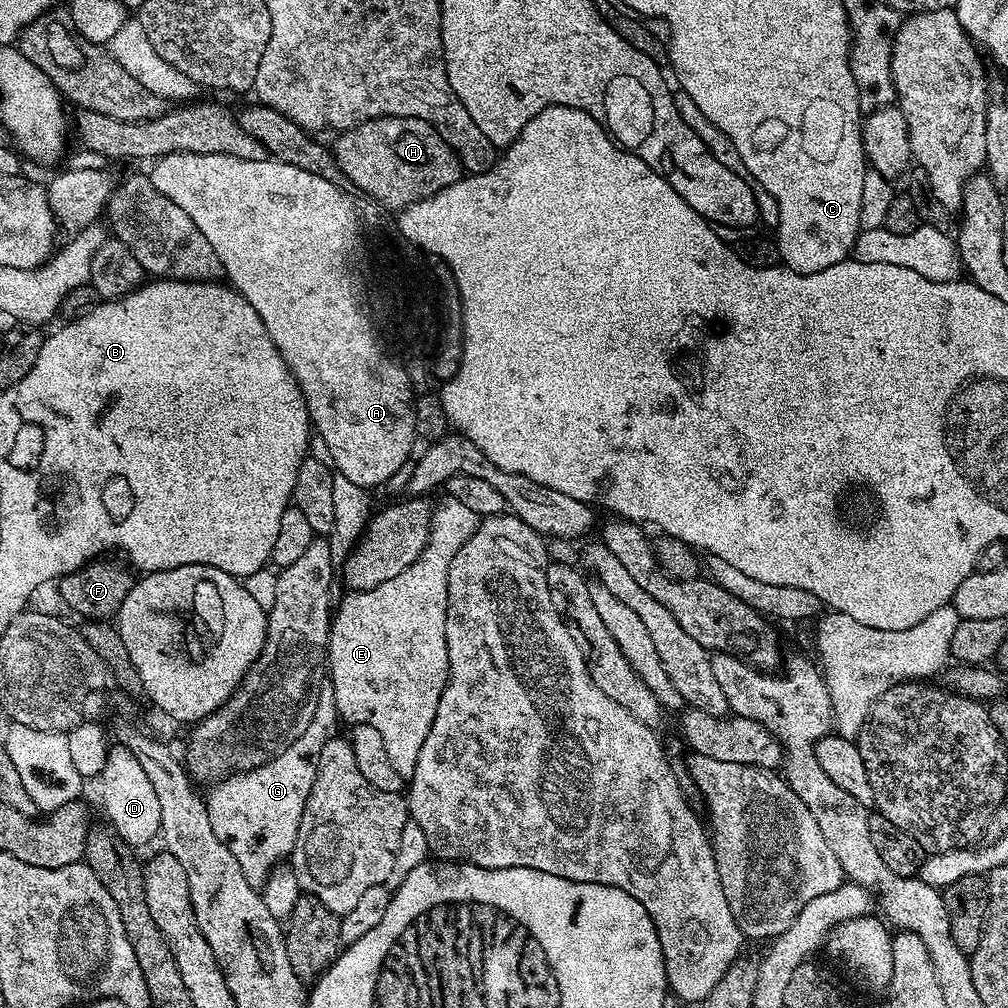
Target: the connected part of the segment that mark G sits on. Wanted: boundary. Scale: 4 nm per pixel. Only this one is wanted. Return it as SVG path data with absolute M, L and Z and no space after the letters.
M325 680L320 684L318 703L315 706L314 717L310 720L305 733L294 742L294 746L282 748L281 752L268 756L267 761L253 764L248 772L235 773L217 783L208 794L206 803L210 814L210 824L227 849L233 854L246 876L246 880L254 887L260 888L267 883L273 870L287 859L296 846L298 826L301 825L302 811L310 790L313 789L314 778L317 776L318 760L321 758L322 747L333 739L339 732L340 719L337 714L337 702L331 681Z

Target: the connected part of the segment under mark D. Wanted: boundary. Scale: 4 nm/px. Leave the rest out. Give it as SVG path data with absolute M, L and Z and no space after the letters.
M112 746L108 749L105 768L99 774L100 796L104 799L104 812L107 823L121 836L126 843L133 846L148 844L160 835L162 810L158 807L158 798L154 795L154 785L146 770L142 770L142 762L129 748Z

